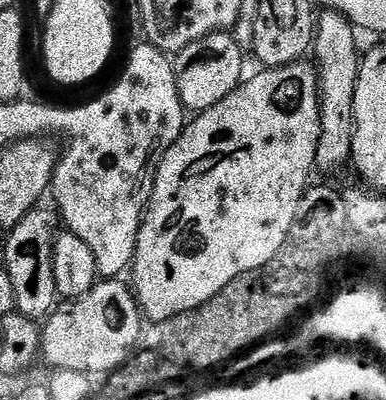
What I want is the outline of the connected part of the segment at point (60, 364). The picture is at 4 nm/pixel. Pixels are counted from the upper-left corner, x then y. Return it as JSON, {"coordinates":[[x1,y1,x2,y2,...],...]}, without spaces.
{"coordinates":[[109,278,96,281,95,287,85,296,72,298,56,305,51,315,42,323,43,336,42,361,51,365,52,371,72,370,88,376,106,376,117,369,122,362,126,362,129,355,136,349,139,333,145,325,144,311,140,310,139,302,135,298,135,291,119,278]]}

